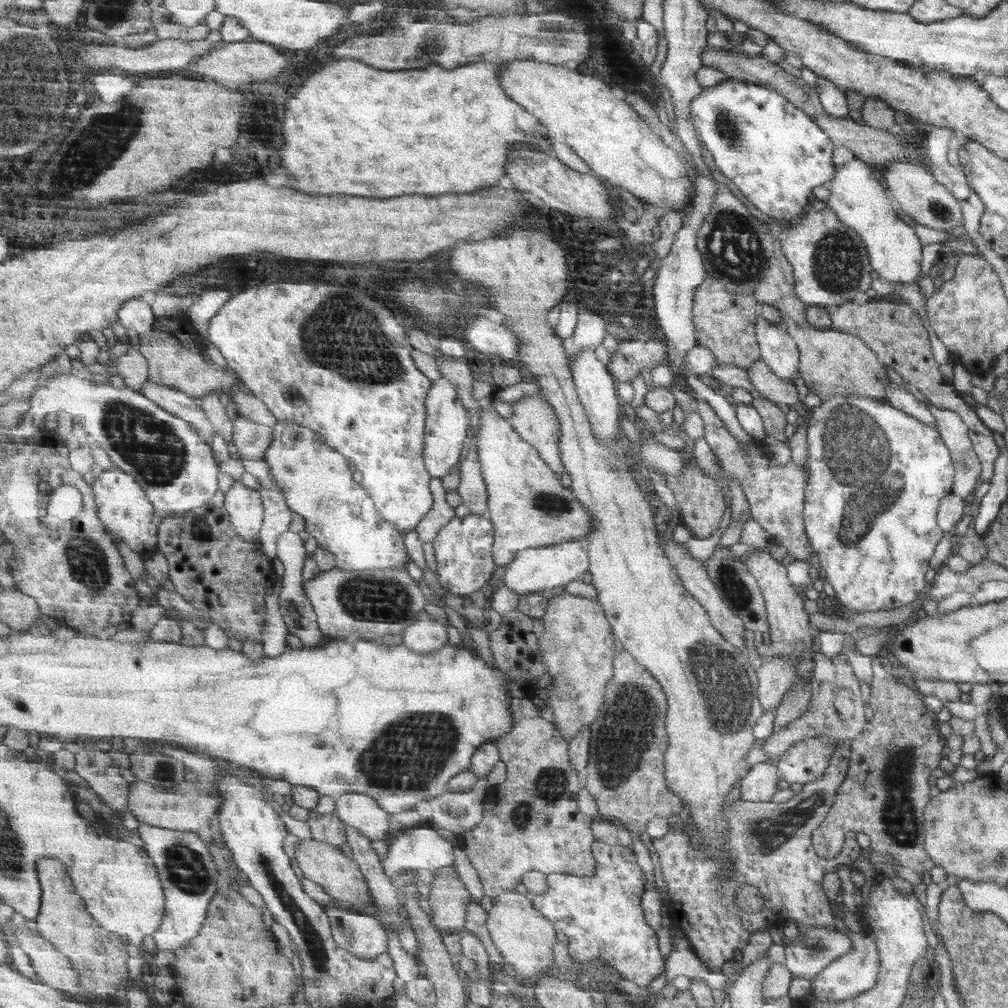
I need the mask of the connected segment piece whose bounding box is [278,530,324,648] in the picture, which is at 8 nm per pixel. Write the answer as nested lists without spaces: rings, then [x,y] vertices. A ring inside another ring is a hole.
[[[290,530],[280,536],[278,548],[279,558],[285,566],[284,574],[282,574],[285,583],[281,598],[282,613],[286,617],[289,630],[292,635],[298,636],[304,645],[310,648],[320,648],[324,644],[324,633],[320,628],[318,614],[315,612],[313,602],[308,597],[305,586],[304,570],[308,559],[306,540],[301,533]]]

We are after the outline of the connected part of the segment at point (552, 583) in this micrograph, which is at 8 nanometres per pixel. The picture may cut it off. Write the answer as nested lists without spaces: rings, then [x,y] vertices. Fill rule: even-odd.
[[[569,540],[568,543],[554,547],[530,548],[520,552],[514,563],[510,564],[499,582],[518,591],[520,595],[541,593],[544,590],[568,587],[574,580],[582,580],[592,566],[590,552],[585,540]]]

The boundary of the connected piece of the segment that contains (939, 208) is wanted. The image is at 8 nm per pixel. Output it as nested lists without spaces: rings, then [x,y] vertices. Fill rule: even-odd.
[[[890,163],[883,175],[887,184],[886,191],[898,205],[902,216],[910,217],[912,221],[947,232],[951,230],[952,236],[960,236],[960,232],[953,234],[954,230],[962,228],[964,218],[958,206],[957,198],[933,175],[933,172],[920,164]]]

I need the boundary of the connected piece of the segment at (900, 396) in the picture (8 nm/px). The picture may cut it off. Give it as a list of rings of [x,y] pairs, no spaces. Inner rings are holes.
[[[889,380],[887,386],[887,398],[889,404],[899,408],[902,412],[908,413],[908,416],[913,416],[916,420],[935,428],[937,426],[934,415],[928,410],[928,407],[921,403],[910,391],[903,389],[900,385]]]

